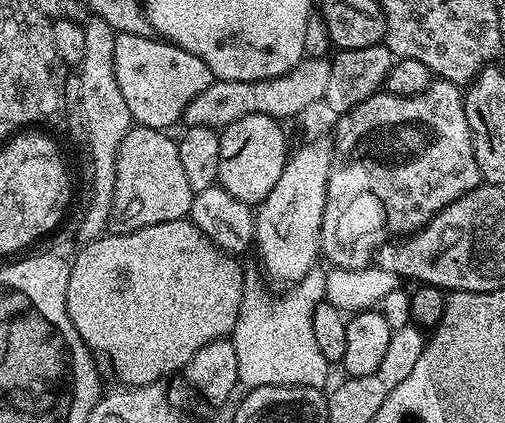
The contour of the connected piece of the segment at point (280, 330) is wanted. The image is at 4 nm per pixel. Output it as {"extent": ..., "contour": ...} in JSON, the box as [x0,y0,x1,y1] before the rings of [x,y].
{"extent":[231,269,331,388],"contour":[[[314,269],[304,275],[299,282],[292,284],[278,299],[272,299],[265,292],[265,287],[252,273],[246,274],[245,292],[239,309],[239,317],[233,326],[231,336],[235,345],[235,358],[239,361],[238,384],[242,388],[254,387],[301,387],[301,379],[305,379],[305,387],[324,388],[325,378],[331,371],[331,365],[319,353],[319,344],[315,341],[315,329],[311,329],[311,321],[317,306],[325,299],[325,274],[321,269]]]}

